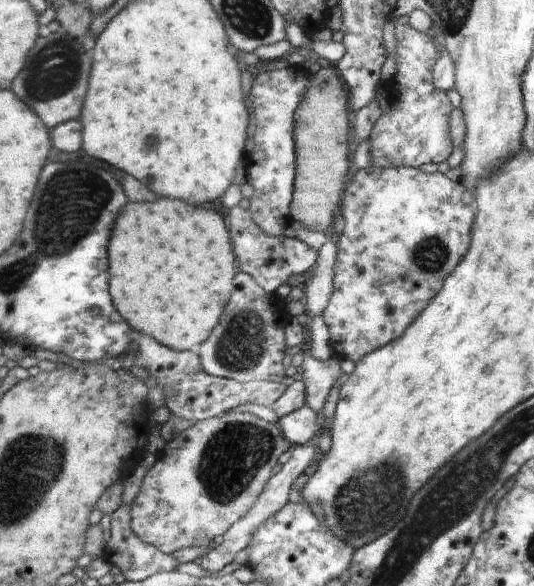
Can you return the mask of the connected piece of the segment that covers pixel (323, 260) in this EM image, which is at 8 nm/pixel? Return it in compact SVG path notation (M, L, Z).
M330 231L327 233L324 246L317 252L316 264L310 270L311 275L306 283L303 302L309 316L322 315L334 292L333 278L336 273L337 250L337 242L332 238Z

